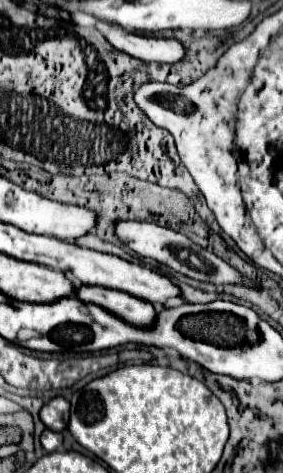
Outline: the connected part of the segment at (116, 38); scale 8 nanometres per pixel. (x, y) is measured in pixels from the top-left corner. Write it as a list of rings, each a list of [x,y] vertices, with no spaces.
[[[103,21],[97,23],[97,29],[115,49],[139,61],[171,65],[171,63],[179,63],[185,59],[185,47],[177,39],[137,35],[137,33],[123,31],[119,25],[103,23]]]

